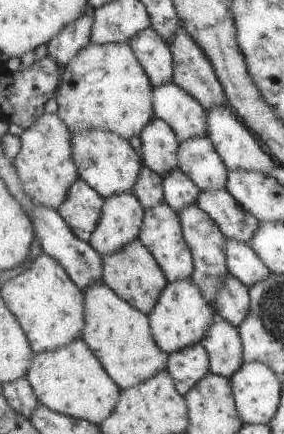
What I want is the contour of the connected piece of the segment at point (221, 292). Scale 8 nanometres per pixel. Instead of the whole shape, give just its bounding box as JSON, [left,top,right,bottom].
[216,276,250,328]

